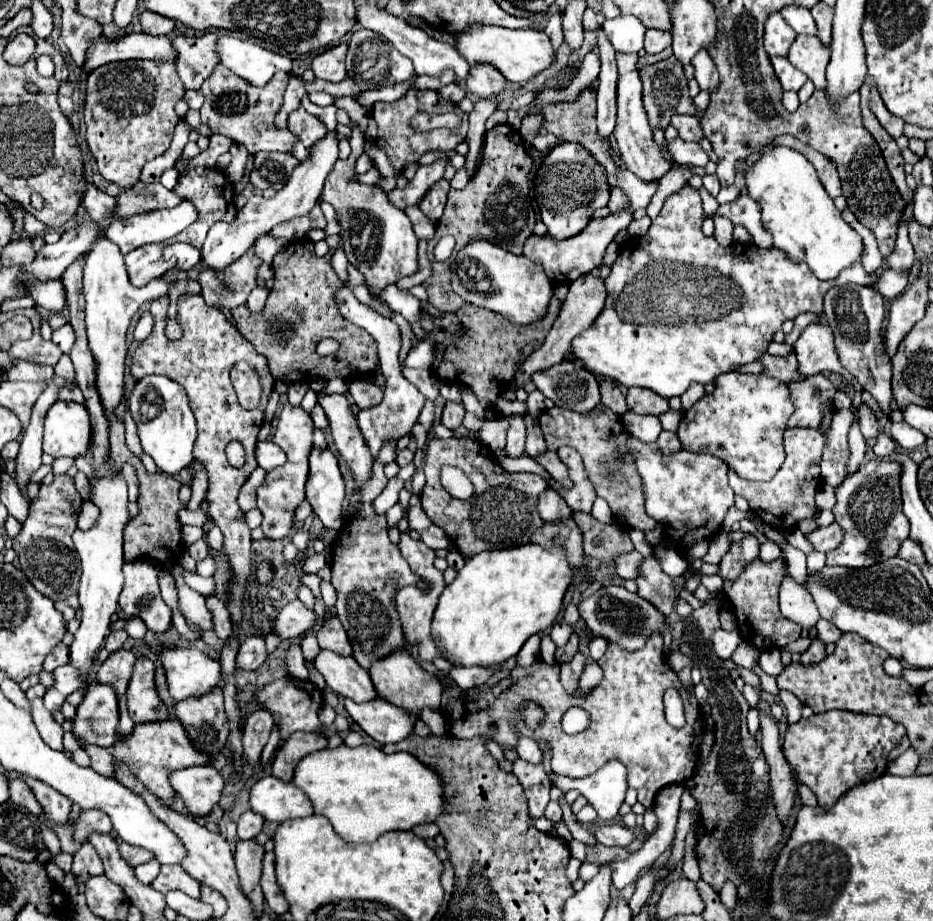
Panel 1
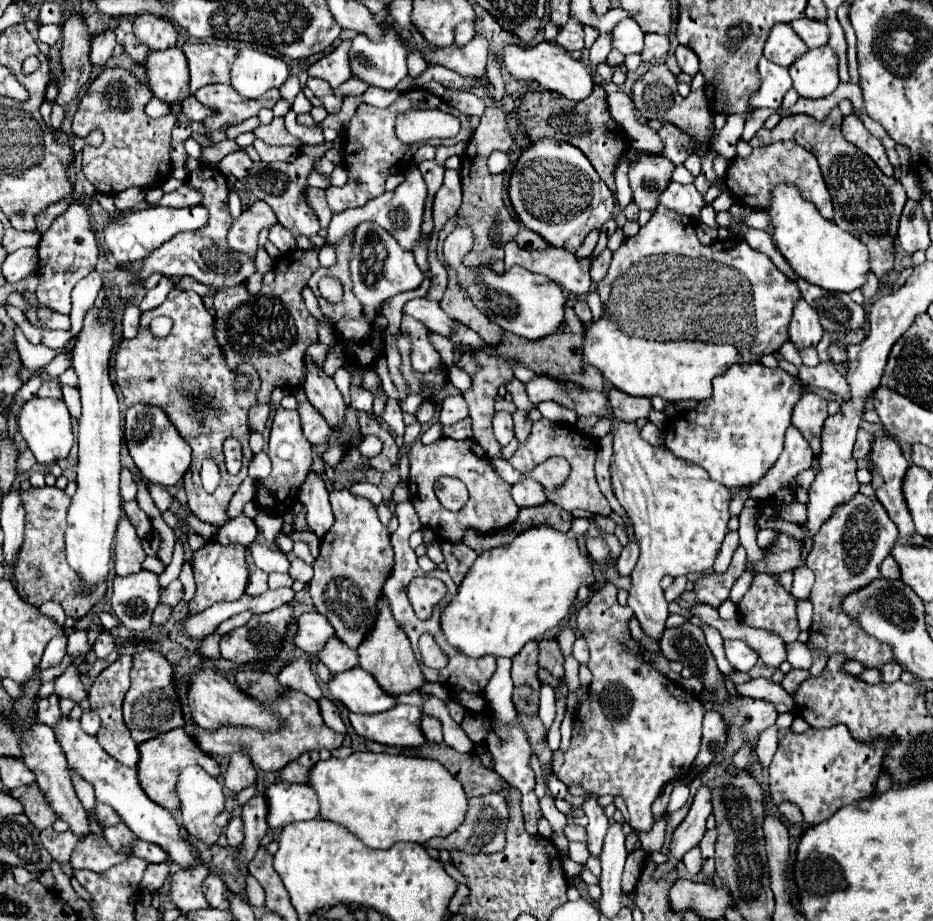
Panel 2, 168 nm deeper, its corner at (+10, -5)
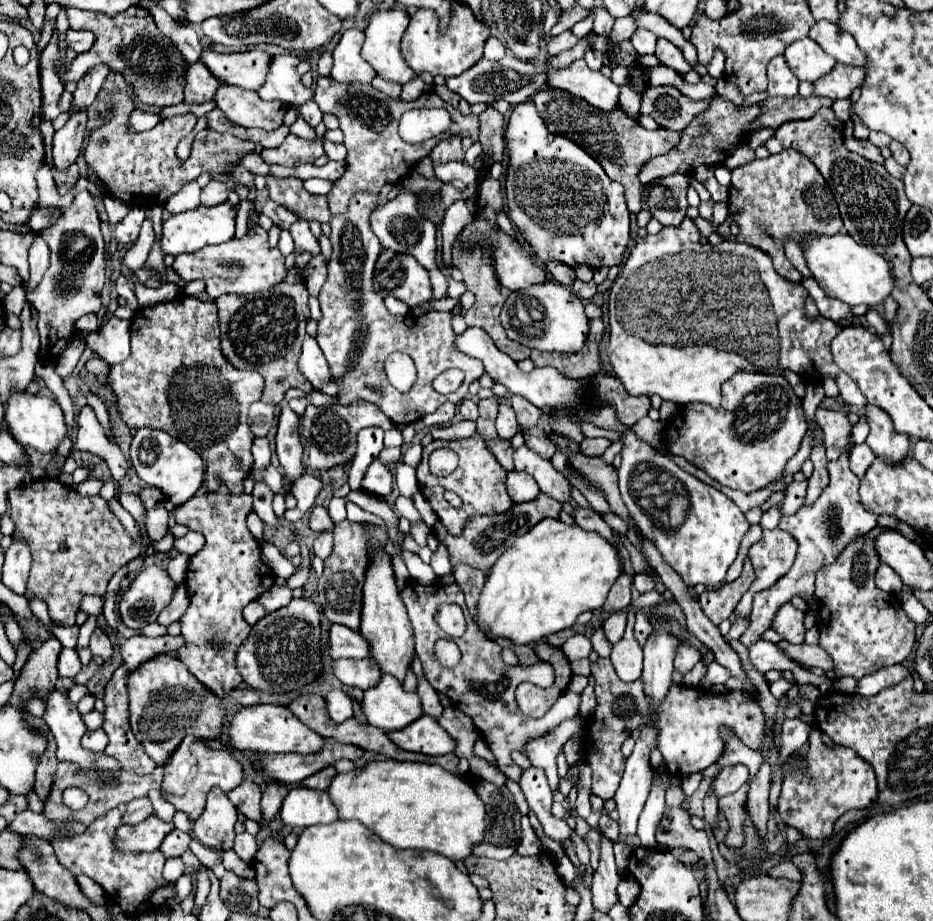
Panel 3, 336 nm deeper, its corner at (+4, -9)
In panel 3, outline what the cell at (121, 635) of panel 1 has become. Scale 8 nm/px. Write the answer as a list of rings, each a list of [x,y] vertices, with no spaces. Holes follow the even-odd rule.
[[[96,629],[92,639],[90,639],[90,651],[94,657],[102,657],[104,661],[108,661],[114,653],[114,645],[110,641],[110,637],[102,631],[102,629]]]

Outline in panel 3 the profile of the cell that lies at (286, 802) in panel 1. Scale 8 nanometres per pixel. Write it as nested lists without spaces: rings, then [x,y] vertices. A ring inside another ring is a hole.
[[[294,787],[282,803],[280,819],[286,827],[310,827],[332,823],[338,819],[338,813],[326,791]]]

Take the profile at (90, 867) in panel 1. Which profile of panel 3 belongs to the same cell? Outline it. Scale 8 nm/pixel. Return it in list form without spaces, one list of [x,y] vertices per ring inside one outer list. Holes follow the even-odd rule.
[[[150,815],[138,825],[122,825],[114,835],[114,845],[118,851],[138,853],[138,851],[156,851],[162,839],[174,829],[172,823],[164,823],[156,815]]]

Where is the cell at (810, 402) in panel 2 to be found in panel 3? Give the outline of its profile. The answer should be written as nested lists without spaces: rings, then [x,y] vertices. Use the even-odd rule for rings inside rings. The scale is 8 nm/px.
[[[818,407],[816,409],[816,421],[824,431],[824,443],[826,443],[826,457],[828,461],[834,461],[840,457],[848,443],[848,435],[852,427],[848,425],[844,411],[828,411]]]

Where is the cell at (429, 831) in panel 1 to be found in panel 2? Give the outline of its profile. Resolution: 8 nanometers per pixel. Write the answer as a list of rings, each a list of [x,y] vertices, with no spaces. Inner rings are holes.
[[[488,793],[484,797],[470,799],[466,823],[452,835],[444,839],[430,839],[426,847],[446,849],[446,851],[466,851],[466,853],[498,853],[506,843],[506,825],[508,825],[508,809],[506,799],[500,793]]]

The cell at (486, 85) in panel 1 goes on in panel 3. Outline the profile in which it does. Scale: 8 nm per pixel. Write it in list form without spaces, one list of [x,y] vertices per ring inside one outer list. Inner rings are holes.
[[[456,5],[452,13],[450,27],[446,35],[438,33],[438,19],[434,11],[430,9],[418,9],[410,17],[410,25],[404,33],[402,39],[402,55],[406,63],[416,71],[416,73],[430,73],[430,75],[444,75],[444,77],[454,77],[460,75],[462,71],[468,71],[478,59],[482,59],[484,53],[484,43],[490,37],[490,29],[482,23],[476,21],[470,7],[466,5]]]

